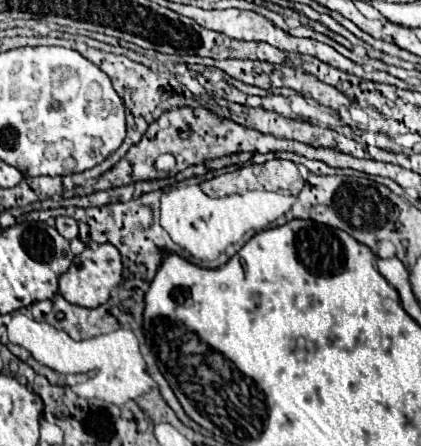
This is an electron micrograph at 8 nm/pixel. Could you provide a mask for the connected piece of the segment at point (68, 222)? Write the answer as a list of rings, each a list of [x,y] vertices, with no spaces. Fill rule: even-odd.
[[[66,216],[56,218],[56,230],[58,230],[66,240],[74,240],[74,238],[78,236],[78,224],[76,224],[76,220],[66,218]]]

